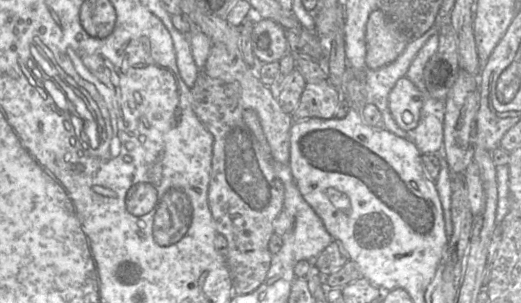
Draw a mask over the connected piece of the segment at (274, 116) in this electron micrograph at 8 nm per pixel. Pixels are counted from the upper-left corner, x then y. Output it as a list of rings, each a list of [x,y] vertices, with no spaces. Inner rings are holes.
[[[223,43],[213,44],[202,70],[211,78],[238,84],[243,107],[244,109],[253,109],[257,113],[263,132],[271,147],[273,159],[289,165],[290,131],[294,121],[292,116],[285,113],[280,107],[276,99],[276,92],[262,84],[255,71],[244,63],[242,57],[235,57],[234,54],[230,54]]]

